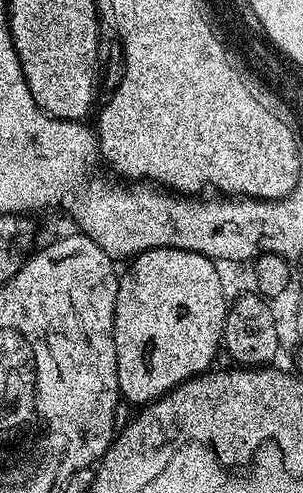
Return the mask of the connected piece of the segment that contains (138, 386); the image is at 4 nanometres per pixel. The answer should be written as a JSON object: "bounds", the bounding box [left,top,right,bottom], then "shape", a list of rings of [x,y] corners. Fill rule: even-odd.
{"bounds":[113,248,229,408],"shape":[[[153,248],[146,250],[144,254],[137,254],[130,259],[127,271],[122,271],[119,287],[117,288],[117,304],[115,305],[115,323],[113,324],[113,340],[117,348],[117,384],[119,385],[119,393],[124,399],[127,398],[131,402],[136,402],[136,407],[142,408],[149,402],[162,398],[163,395],[169,393],[174,386],[179,386],[182,382],[187,382],[191,378],[195,378],[199,374],[205,374],[212,369],[215,353],[220,353],[223,346],[223,329],[225,328],[225,320],[227,319],[227,308],[229,305],[229,297],[222,291],[220,277],[217,274],[215,262],[197,252],[189,252],[188,250],[178,250],[177,248]]]}

